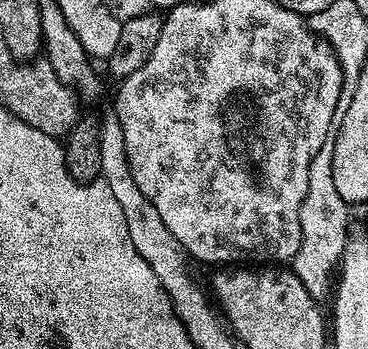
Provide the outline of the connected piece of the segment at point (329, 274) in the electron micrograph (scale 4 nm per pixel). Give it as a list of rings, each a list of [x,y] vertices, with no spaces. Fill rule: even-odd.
[[[325,156],[314,158],[307,196],[301,209],[301,247],[291,263],[293,273],[305,282],[307,289],[312,290],[314,295],[321,296],[328,286],[330,289],[335,271],[341,265],[343,248],[351,229],[349,210],[350,203],[345,202],[335,188],[330,159]]]

